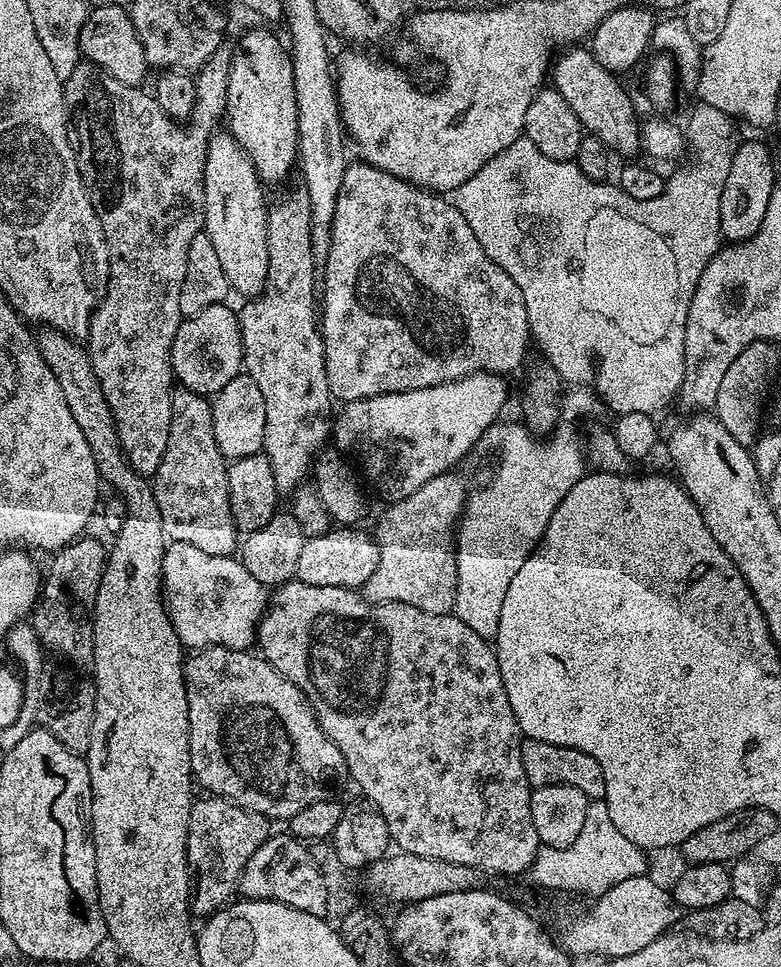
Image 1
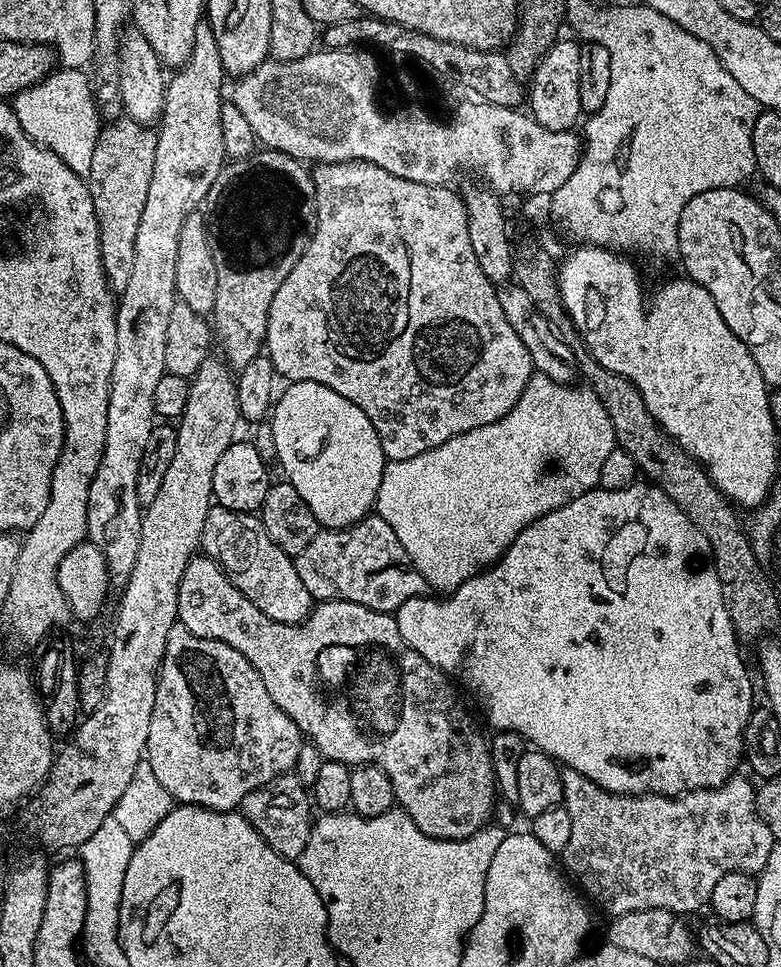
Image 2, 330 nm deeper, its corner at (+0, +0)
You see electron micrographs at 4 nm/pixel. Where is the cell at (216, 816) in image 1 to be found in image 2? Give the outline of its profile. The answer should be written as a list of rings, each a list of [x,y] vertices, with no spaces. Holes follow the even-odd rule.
[[[295,774],[276,776],[258,790],[250,790],[238,805],[239,811],[262,834],[262,838],[274,851],[282,854],[287,860],[299,861],[302,850],[306,850],[306,838],[314,823],[314,804],[310,799],[309,789],[304,788]]]

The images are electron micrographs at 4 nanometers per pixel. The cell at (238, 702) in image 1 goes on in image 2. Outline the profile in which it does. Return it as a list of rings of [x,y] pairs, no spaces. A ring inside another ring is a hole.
[[[183,626],[170,630],[166,654],[156,678],[146,759],[173,801],[184,806],[212,808],[215,812],[233,811],[250,790],[258,790],[276,776],[291,773],[296,767],[301,743],[300,727],[270,698],[270,690],[266,690],[258,670],[238,650],[220,640],[198,638]]]

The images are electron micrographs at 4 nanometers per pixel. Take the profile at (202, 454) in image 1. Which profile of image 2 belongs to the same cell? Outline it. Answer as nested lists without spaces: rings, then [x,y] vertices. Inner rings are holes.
[[[213,506],[206,514],[206,522],[202,530],[200,548],[203,555],[208,556],[222,569],[266,614],[266,618],[274,618],[274,622],[283,624],[300,624],[314,607],[310,590],[302,586],[302,578],[298,578],[296,561],[272,541],[266,534],[266,526],[259,515],[251,512],[231,512],[228,508]]]

